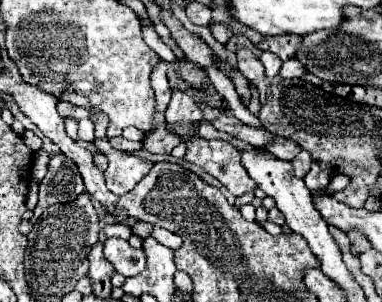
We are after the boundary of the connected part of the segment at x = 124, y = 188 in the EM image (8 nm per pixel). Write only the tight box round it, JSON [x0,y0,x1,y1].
[94,139,152,195]

